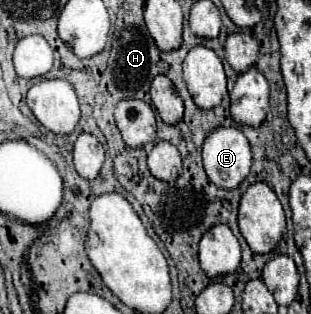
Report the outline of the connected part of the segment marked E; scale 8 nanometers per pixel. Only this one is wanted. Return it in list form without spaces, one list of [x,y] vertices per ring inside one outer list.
[[[216,127],[204,139],[204,169],[210,181],[222,189],[234,189],[250,173],[252,151],[240,127]]]

